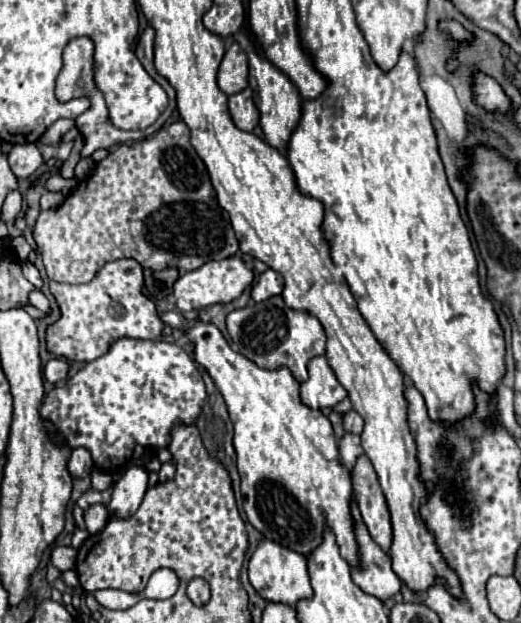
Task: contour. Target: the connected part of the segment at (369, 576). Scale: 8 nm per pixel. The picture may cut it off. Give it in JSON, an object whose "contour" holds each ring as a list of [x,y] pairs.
{"contour":[[[356,503],[352,505],[352,517],[356,521],[356,541],[360,545],[360,559],[362,559],[362,571],[354,569],[352,579],[364,593],[374,595],[380,601],[390,599],[396,593],[400,593],[402,581],[392,571],[390,557],[368,535],[368,529],[362,523]]]}

